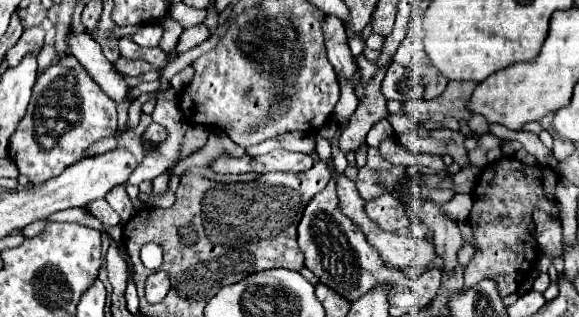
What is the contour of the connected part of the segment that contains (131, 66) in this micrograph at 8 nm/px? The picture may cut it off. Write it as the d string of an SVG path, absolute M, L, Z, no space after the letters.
M122 56L112 66L116 66L116 72L124 74L124 76L138 76L140 72L148 72L150 70L148 62L144 62L144 60L126 60Z

